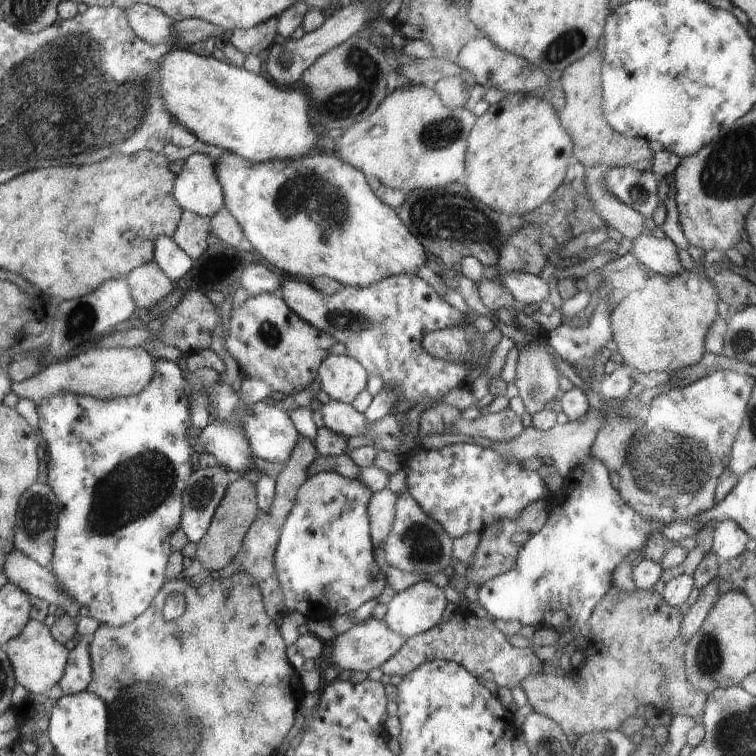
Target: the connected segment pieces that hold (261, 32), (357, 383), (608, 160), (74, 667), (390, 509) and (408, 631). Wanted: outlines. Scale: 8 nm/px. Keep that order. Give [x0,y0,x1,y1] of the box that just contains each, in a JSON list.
[[229,17,277,55],[318,355,368,404],[561,52,652,171],[60,638,94,695],[369,489,397,548],[384,581,448,637]]

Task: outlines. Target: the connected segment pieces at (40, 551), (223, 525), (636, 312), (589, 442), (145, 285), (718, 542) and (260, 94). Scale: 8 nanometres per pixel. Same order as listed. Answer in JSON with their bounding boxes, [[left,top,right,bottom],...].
[[16,481,60,568],[196,477,260,571],[609,269,719,374],[491,408,607,477],[126,260,172,308],[711,520,749,562],[160,47,316,162]]

